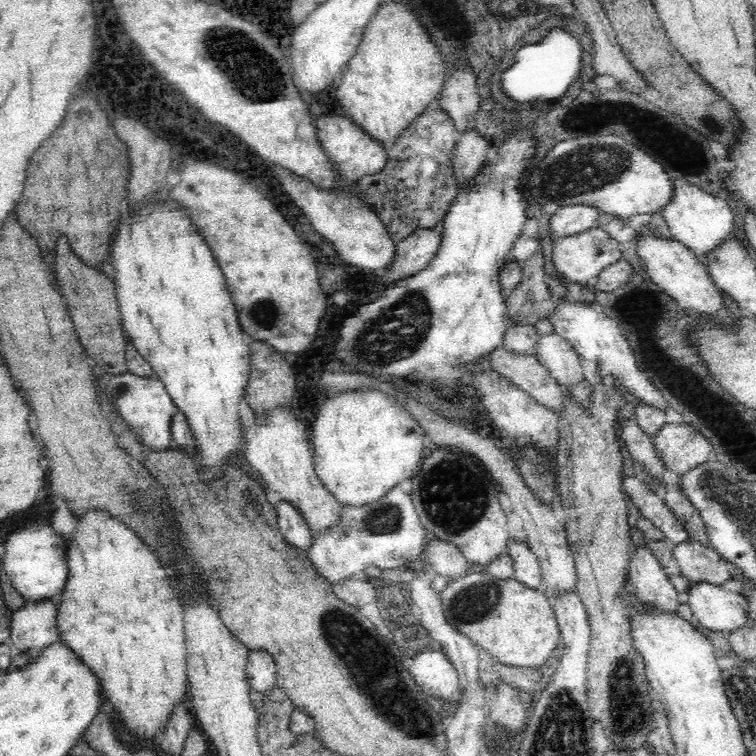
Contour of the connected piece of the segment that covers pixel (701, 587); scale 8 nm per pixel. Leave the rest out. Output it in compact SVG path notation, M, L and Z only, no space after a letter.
M702 581L692 586L687 594L693 616L710 630L734 632L750 620L748 595Z

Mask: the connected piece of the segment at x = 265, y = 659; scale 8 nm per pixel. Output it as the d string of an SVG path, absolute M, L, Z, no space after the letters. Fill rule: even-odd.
M251 648L245 666L249 687L263 693L275 684L277 664L266 648Z

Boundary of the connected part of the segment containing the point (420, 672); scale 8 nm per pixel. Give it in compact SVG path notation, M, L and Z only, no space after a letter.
M433 643L414 654L414 662L408 673L420 690L428 695L449 697L460 683L460 676L450 655L442 646Z

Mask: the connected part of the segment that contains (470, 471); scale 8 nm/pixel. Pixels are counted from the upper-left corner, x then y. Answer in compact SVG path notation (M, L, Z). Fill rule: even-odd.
M436 448L423 462L420 474L412 478L411 499L429 533L424 555L438 574L456 579L466 573L469 564L485 565L506 550L508 514L502 510L494 481L470 454L460 448Z

